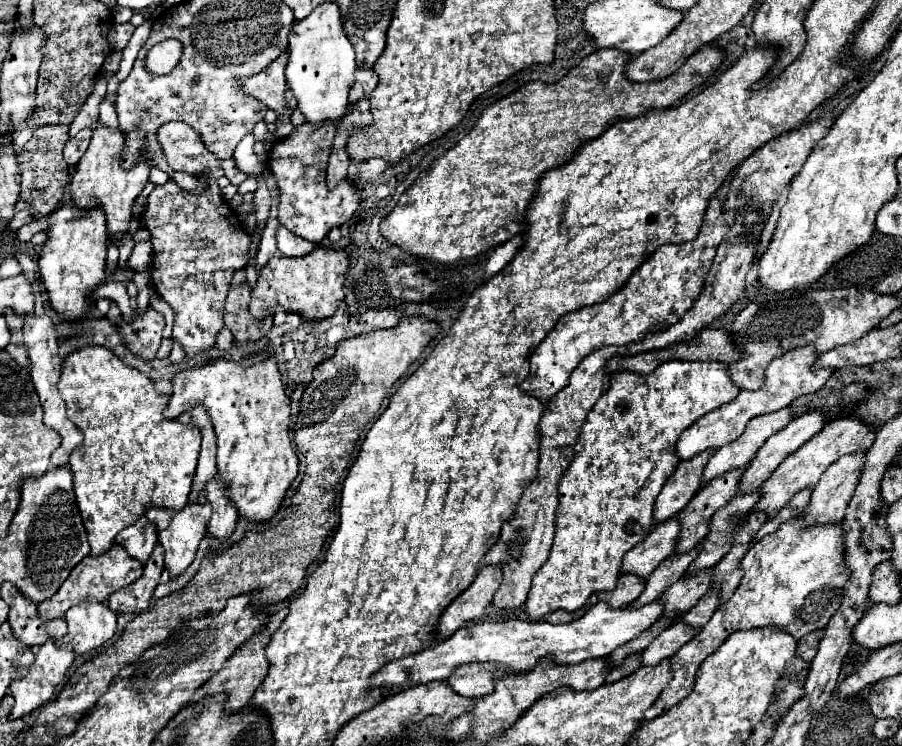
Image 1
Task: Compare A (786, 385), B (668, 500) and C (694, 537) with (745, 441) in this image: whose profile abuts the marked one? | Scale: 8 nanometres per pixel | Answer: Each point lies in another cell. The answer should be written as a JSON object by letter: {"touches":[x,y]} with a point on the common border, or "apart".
{"A":{"touches":[748,423]},"B":{"touches":[705,466]},"C":{"touches":[724,473]}}

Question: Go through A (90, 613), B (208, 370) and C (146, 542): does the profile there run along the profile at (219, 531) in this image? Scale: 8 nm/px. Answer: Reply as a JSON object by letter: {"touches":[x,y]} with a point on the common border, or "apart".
{"A":"apart","B":{"touches":[228,497]},"C":"apart"}

